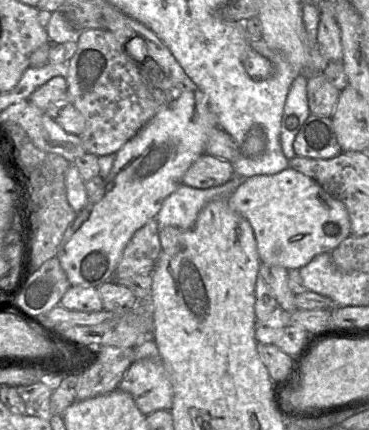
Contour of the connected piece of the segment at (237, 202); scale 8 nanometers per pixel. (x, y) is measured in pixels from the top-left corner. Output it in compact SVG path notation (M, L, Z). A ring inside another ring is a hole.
M287 167L273 175L257 175L245 179L227 198L229 207L251 225L261 263L281 266L287 270L300 269L315 256L331 253L351 235L350 219L344 204L328 194L312 178Z

